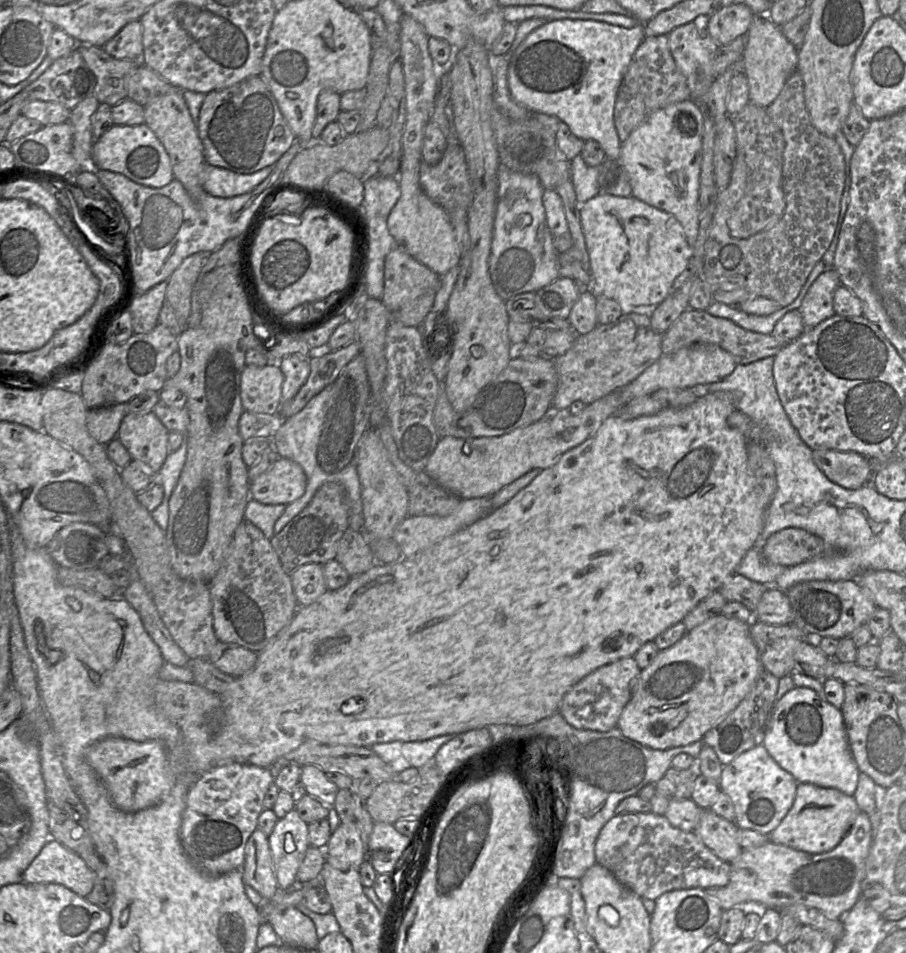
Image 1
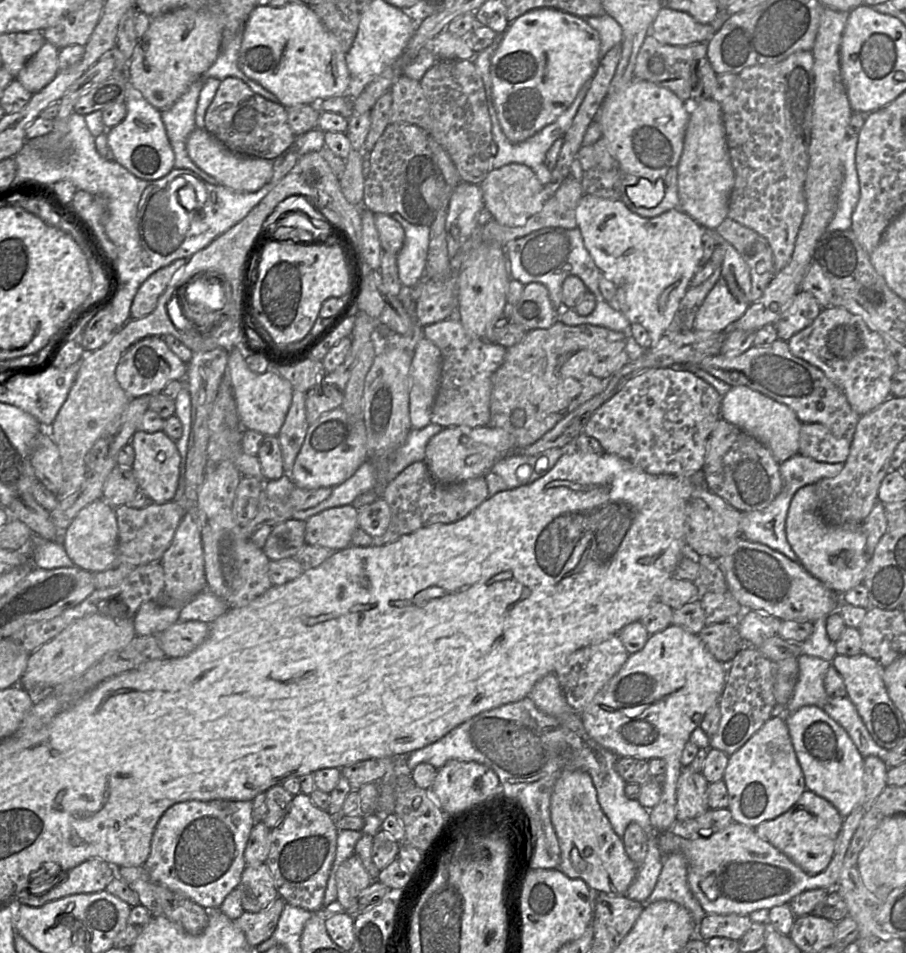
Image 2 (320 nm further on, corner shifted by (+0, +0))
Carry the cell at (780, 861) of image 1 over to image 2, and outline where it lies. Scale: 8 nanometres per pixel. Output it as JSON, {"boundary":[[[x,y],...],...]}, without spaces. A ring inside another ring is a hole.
{"boundary":[[[877,756],[864,758],[865,796],[853,811],[844,818],[837,837],[830,864],[818,874],[808,874],[786,855],[761,838],[755,828],[733,821],[721,831],[708,837],[686,839],[671,831],[657,833],[657,844],[668,856],[682,853],[687,860],[687,880],[693,896],[706,914],[762,916],[769,909],[789,904],[800,893],[835,888],[842,869],[844,857],[851,839],[872,804],[887,785],[887,764]]]}

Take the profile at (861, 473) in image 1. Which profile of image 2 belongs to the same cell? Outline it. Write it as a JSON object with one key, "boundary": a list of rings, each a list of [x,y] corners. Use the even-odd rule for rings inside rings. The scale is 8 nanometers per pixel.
{"boundary":[[[733,386],[722,397],[721,418],[758,439],[769,449],[778,463],[799,453],[802,422],[794,411],[748,386]]]}

